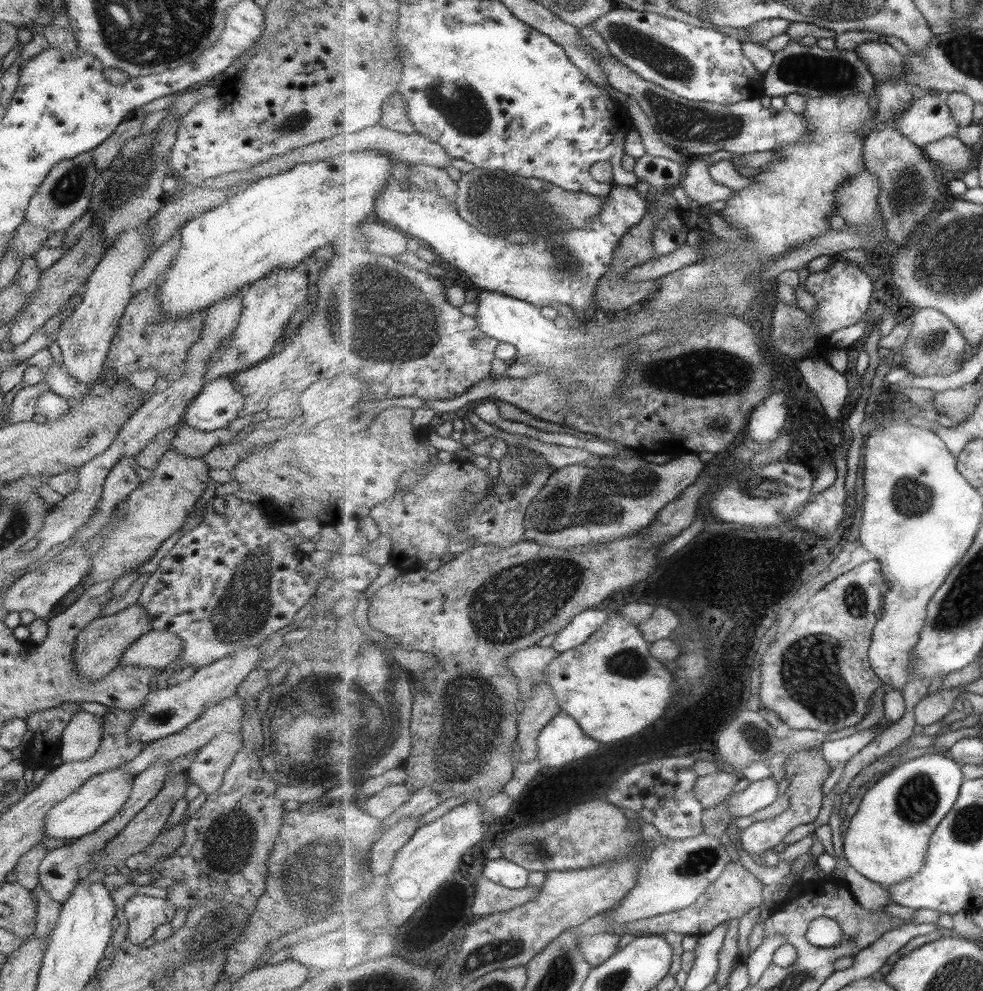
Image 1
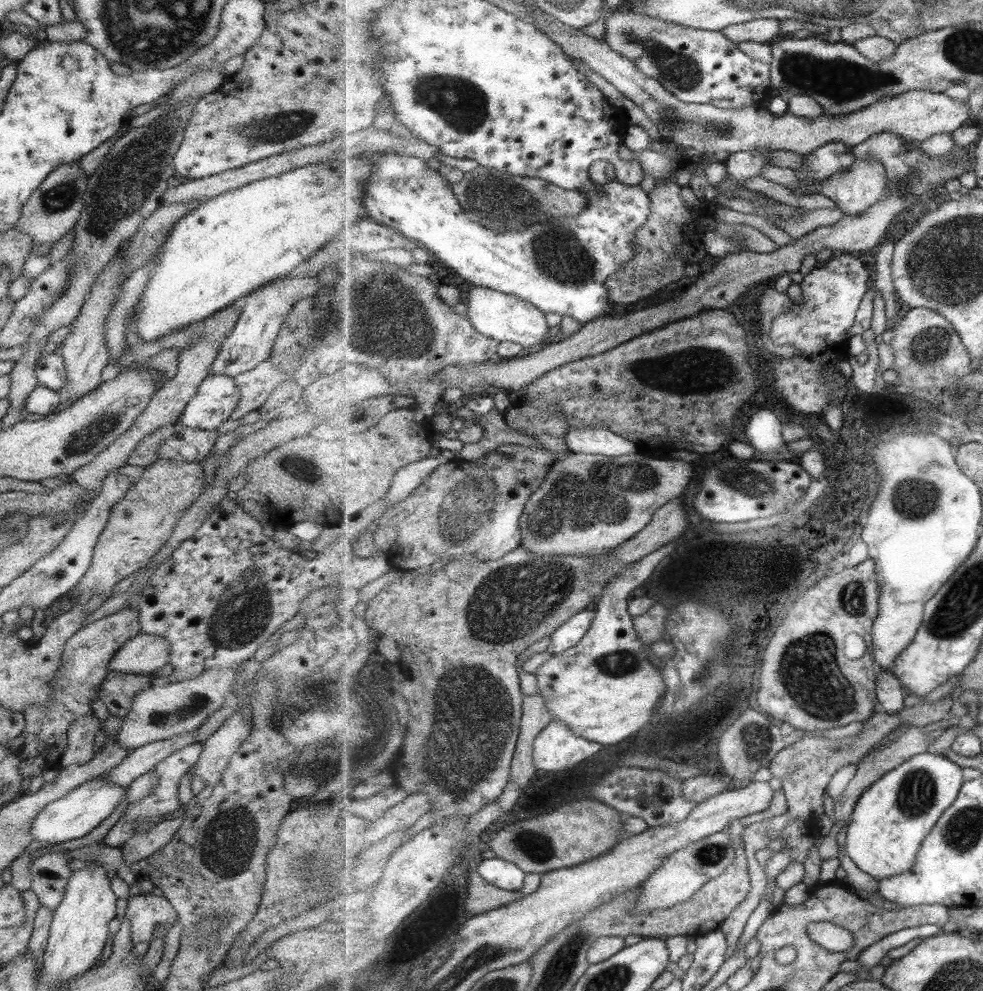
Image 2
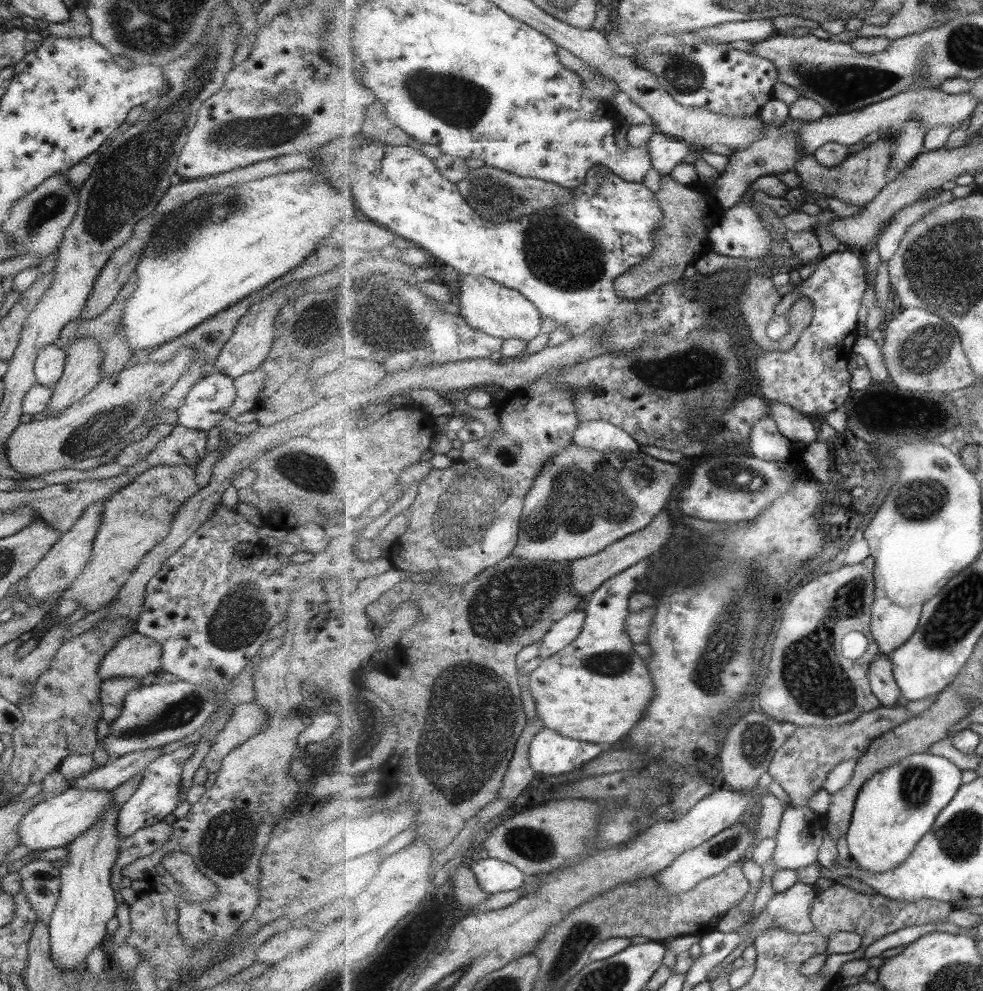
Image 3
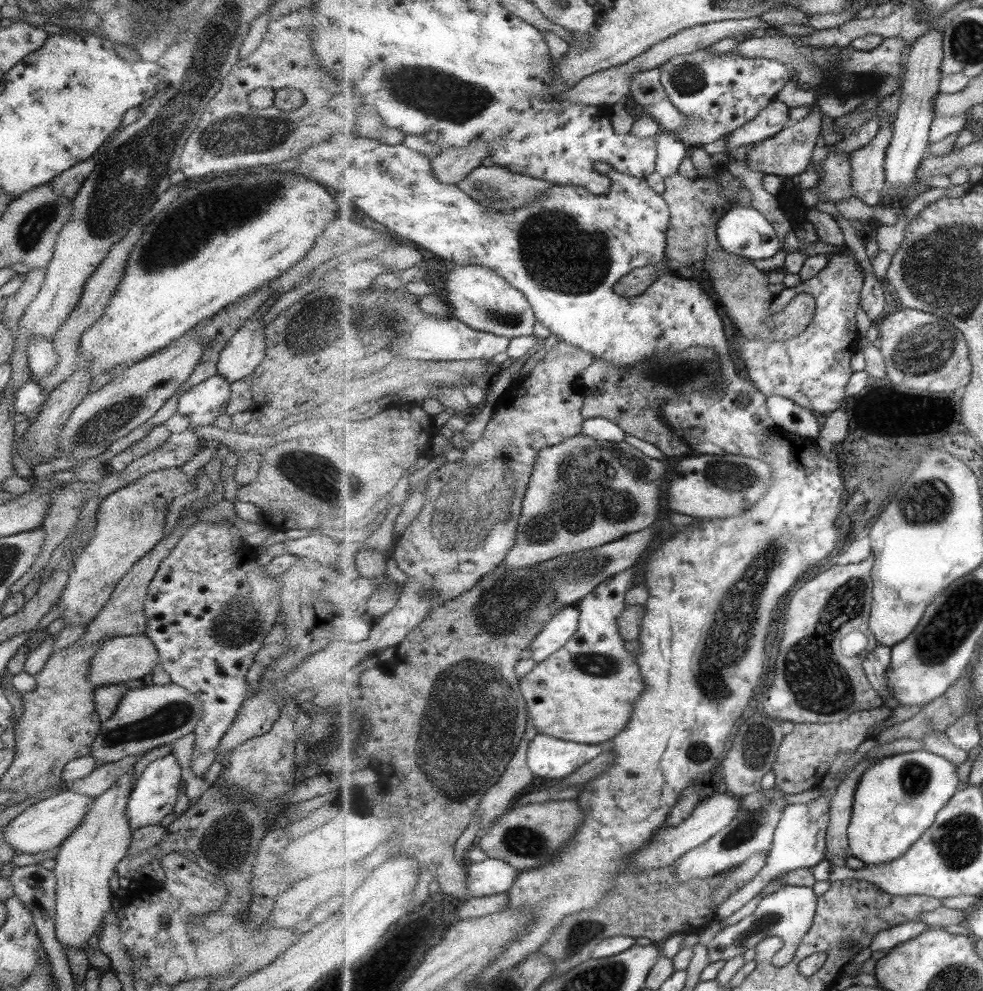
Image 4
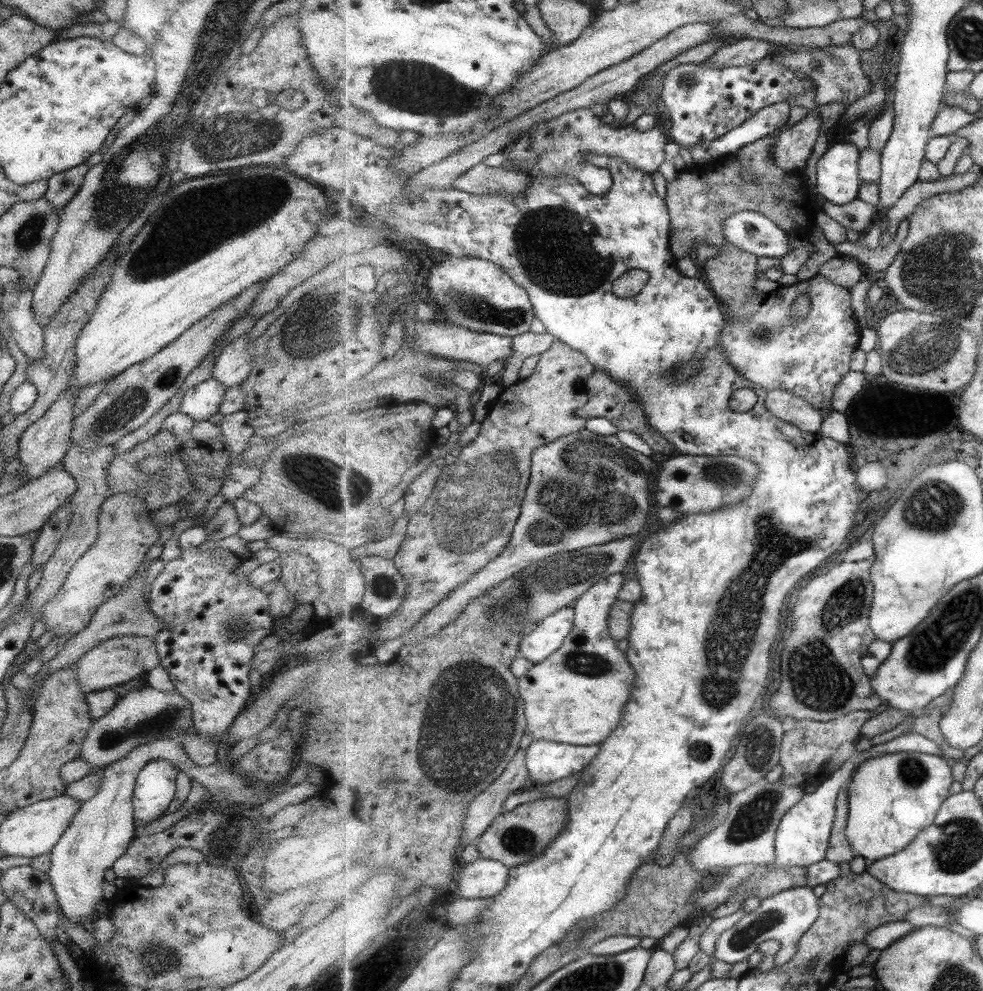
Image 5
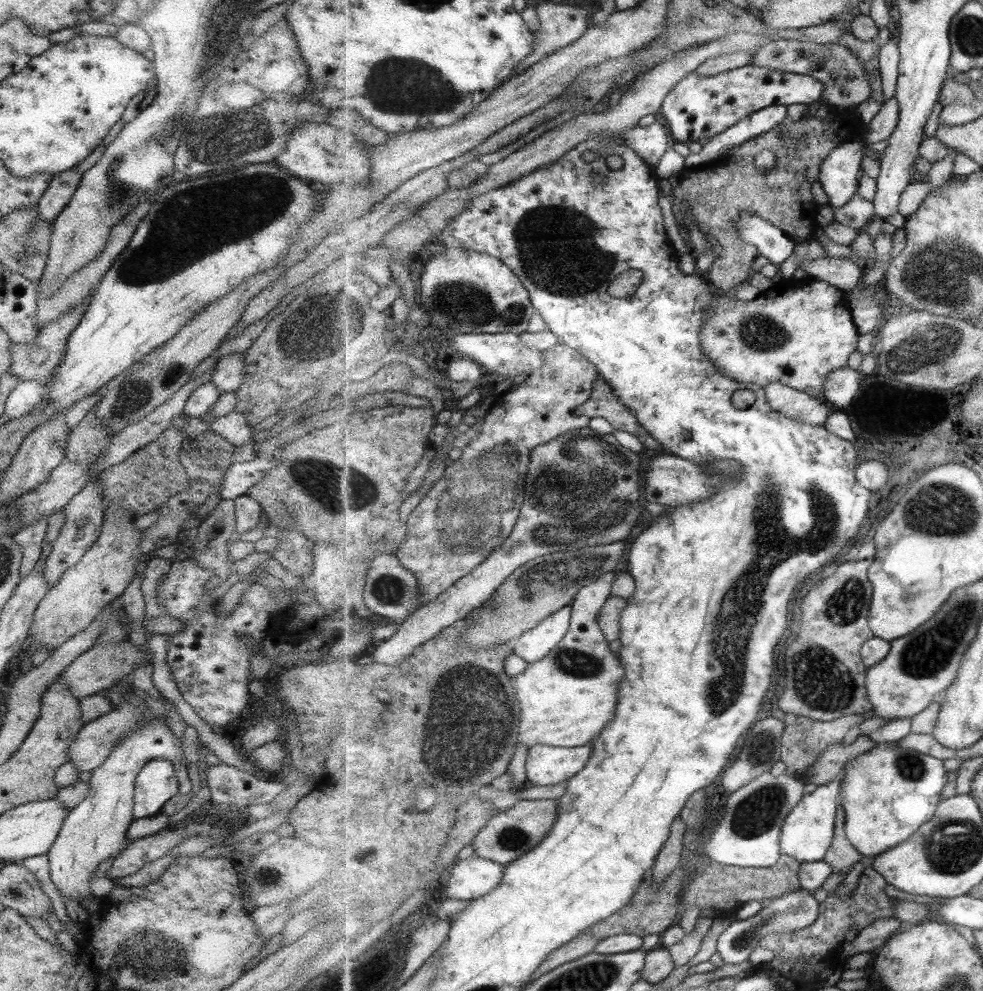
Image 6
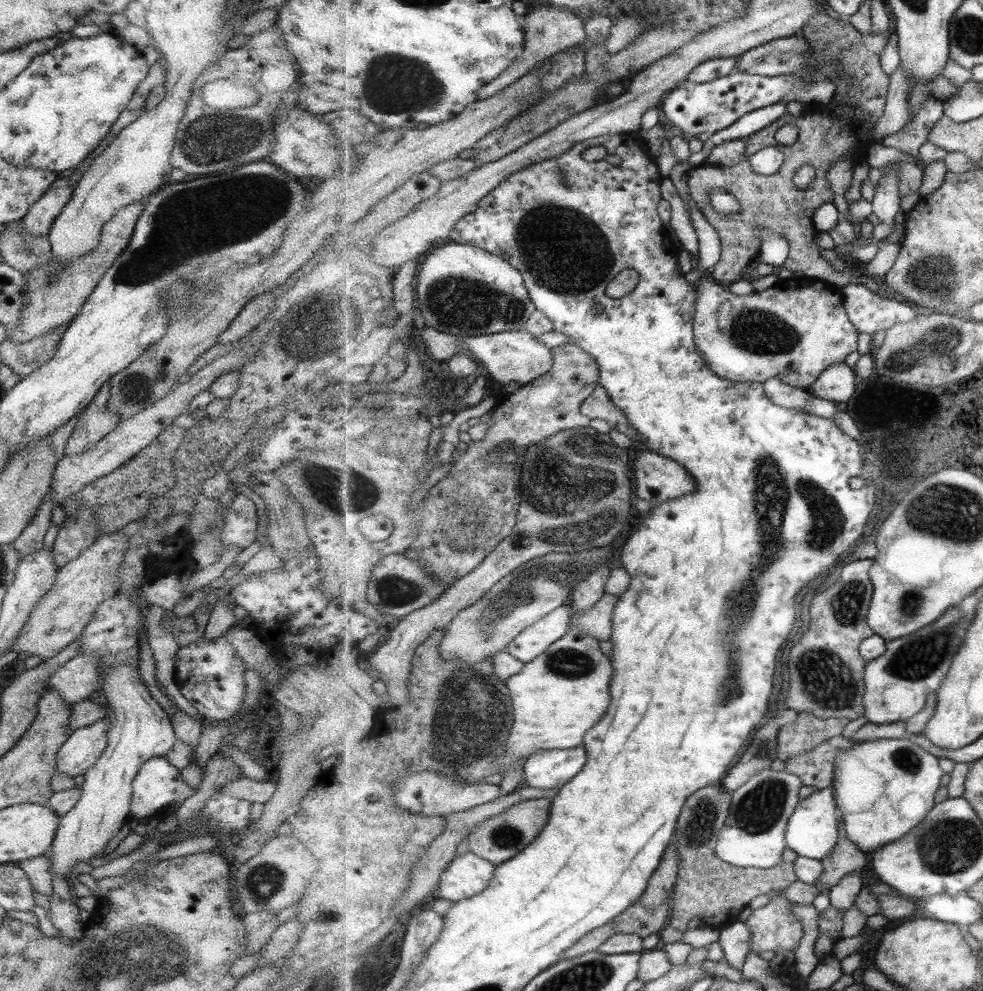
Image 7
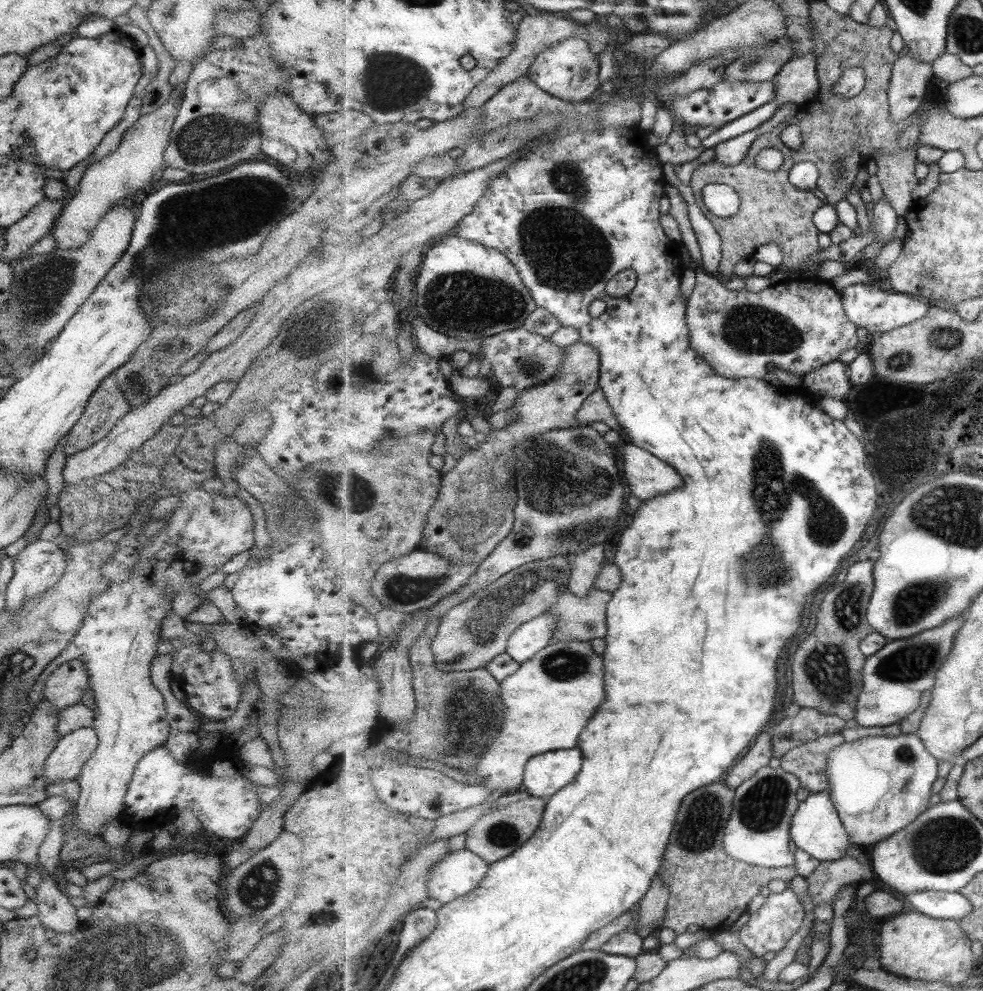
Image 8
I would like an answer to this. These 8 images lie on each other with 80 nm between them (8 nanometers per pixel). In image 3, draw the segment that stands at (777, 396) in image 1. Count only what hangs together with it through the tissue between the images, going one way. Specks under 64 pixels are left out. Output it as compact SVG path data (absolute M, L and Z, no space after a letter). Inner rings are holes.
M769 415L761 417L750 434L750 455L761 460L787 460L794 456L792 441L780 431L777 421Z

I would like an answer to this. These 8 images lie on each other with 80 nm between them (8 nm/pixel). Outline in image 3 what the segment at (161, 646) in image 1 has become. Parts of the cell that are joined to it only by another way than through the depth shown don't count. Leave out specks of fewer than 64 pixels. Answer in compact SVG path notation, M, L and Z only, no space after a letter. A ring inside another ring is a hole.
M136 631L123 637L111 647L109 653L101 659L97 676L99 680L113 680L118 678L141 679L150 673L156 674L161 667L161 646L155 640L149 639Z

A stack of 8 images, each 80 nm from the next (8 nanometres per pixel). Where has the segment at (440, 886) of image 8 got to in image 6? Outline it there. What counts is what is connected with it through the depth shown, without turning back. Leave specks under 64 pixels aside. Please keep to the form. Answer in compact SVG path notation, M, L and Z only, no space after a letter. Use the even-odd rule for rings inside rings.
M476 854L458 860L445 887L447 898L471 901L493 892L502 883L506 867Z

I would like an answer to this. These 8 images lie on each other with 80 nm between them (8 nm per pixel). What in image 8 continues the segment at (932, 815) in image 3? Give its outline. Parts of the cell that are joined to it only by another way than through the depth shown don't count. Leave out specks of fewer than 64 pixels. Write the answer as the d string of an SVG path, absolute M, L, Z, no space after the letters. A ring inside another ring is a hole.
M915 733L899 736L868 736L835 747L829 754L827 776L829 792L841 820L850 836L850 842L860 847L875 846L905 830L931 807L933 784L939 778L939 759L933 756L924 741Z

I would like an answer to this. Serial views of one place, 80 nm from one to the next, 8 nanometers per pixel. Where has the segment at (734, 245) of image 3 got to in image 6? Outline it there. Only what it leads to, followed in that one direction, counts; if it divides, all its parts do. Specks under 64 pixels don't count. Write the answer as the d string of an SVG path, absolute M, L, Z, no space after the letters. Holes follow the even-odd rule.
M741 212L735 223L739 238L757 248L757 253L771 263L783 264L795 250L797 244L791 236L762 218Z

